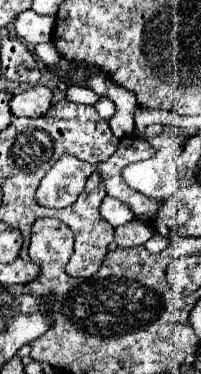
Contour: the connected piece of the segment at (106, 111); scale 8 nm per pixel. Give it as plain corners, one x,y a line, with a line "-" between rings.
101,97
93,107
97,109
99,117
103,117
103,119
111,119
115,115
115,103
109,97

